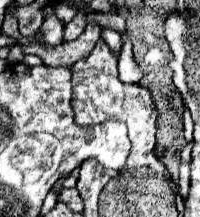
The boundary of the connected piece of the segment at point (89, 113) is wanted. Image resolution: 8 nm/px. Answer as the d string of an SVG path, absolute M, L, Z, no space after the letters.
M100 38L90 56L78 60L72 66L72 108L77 124L100 124L118 120L128 126L132 152L124 168L154 168L154 172L168 172L164 164L154 156L154 134L156 134L156 106L150 92L138 84L122 84L116 70L116 58L112 56L106 42Z

